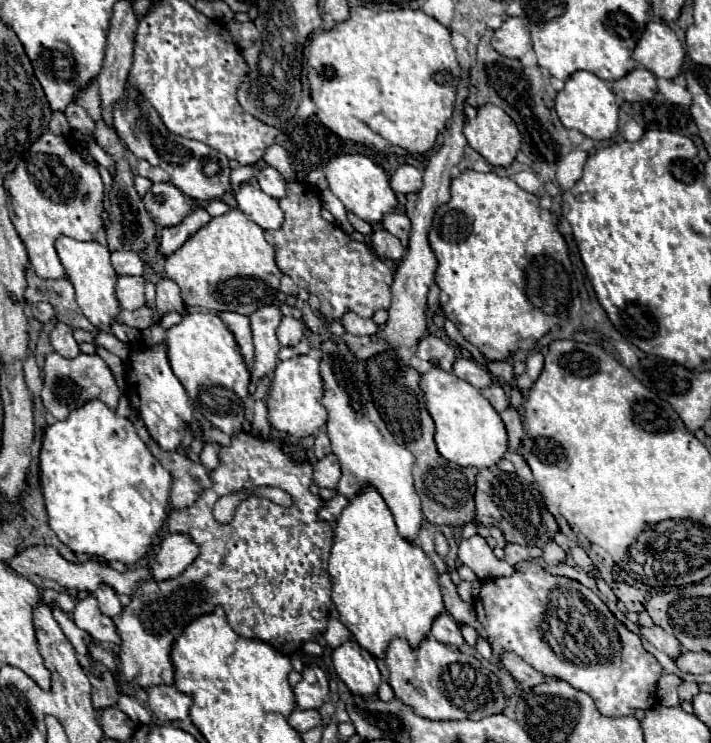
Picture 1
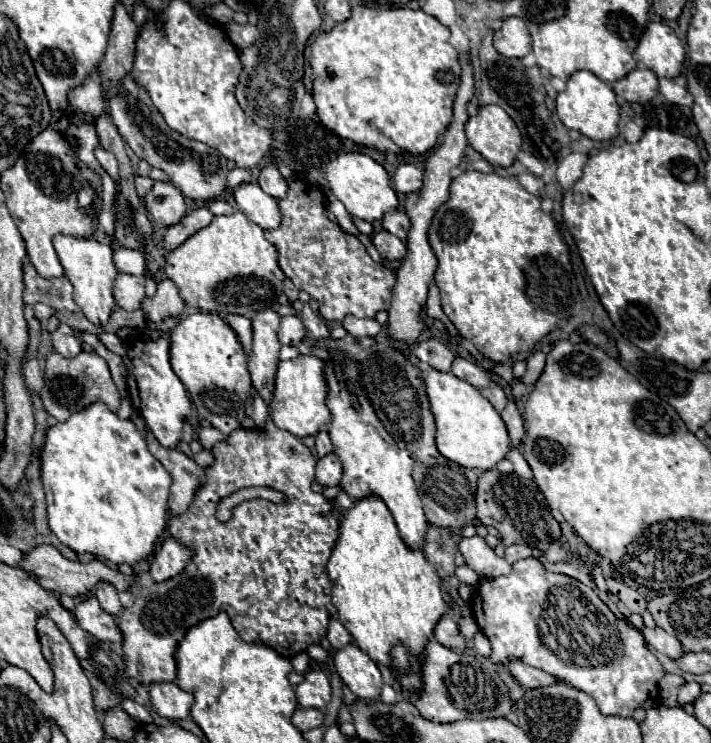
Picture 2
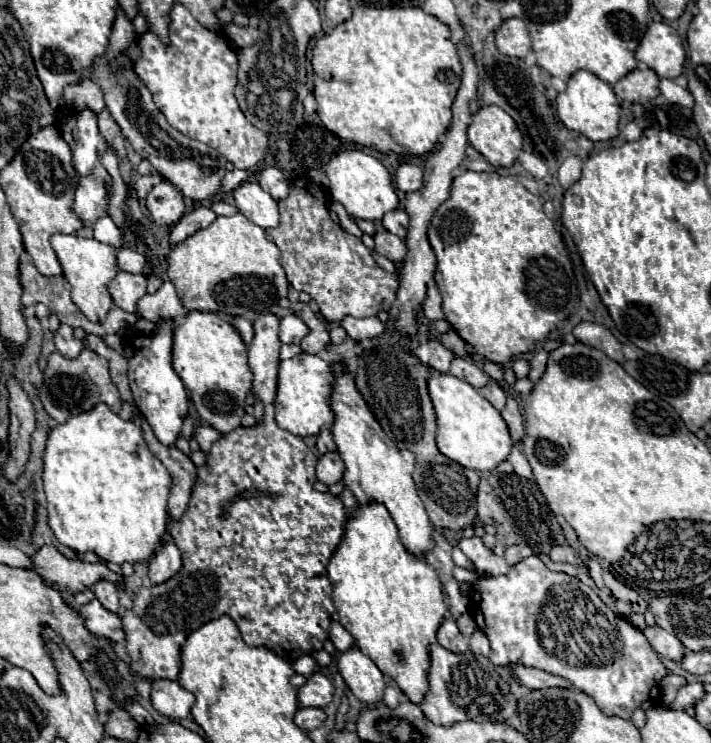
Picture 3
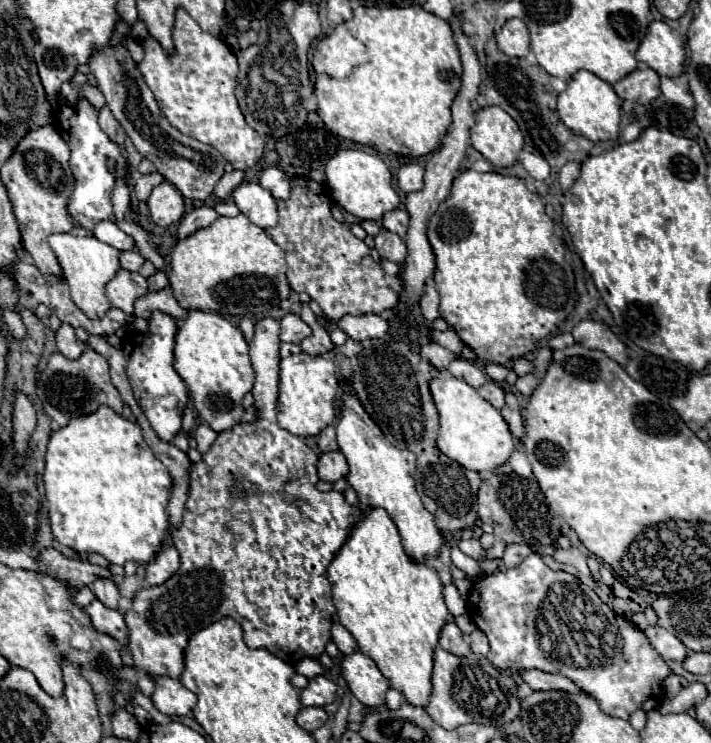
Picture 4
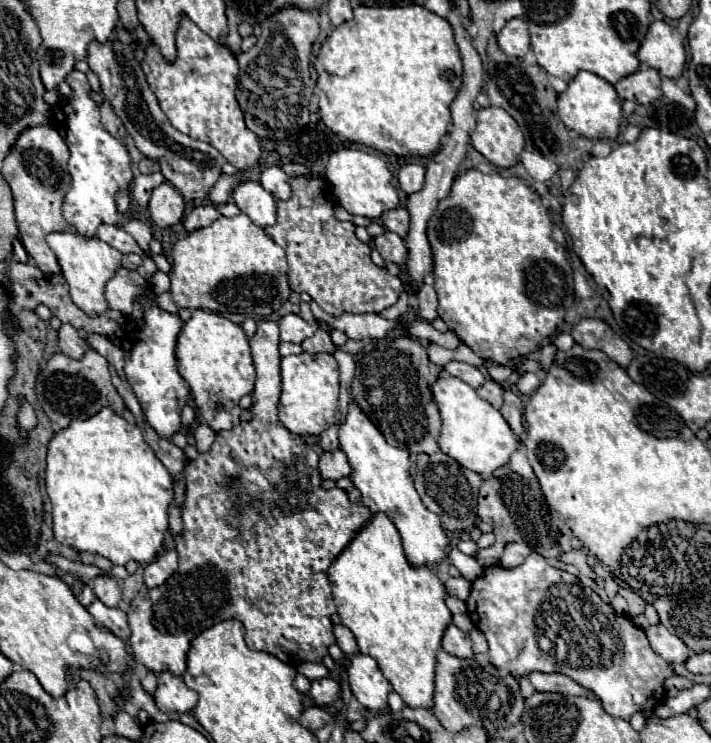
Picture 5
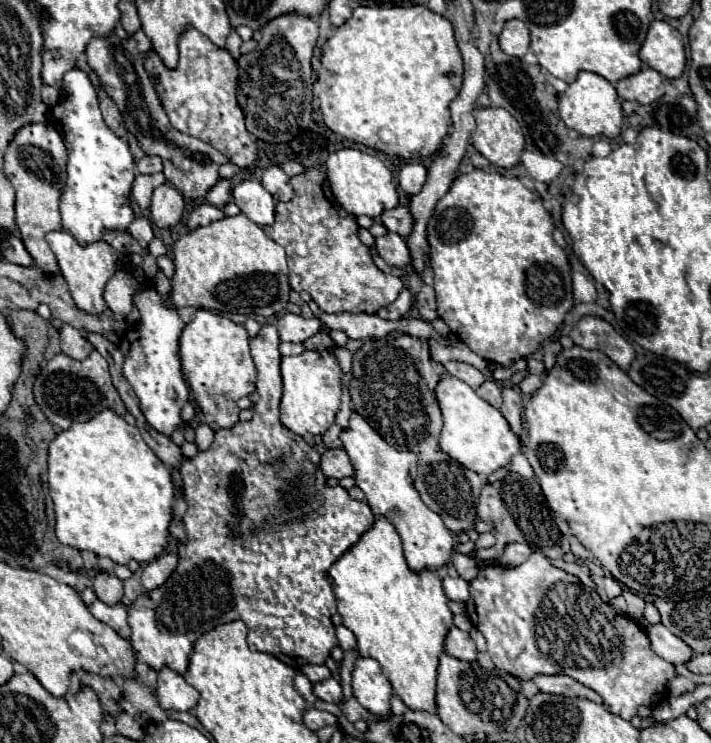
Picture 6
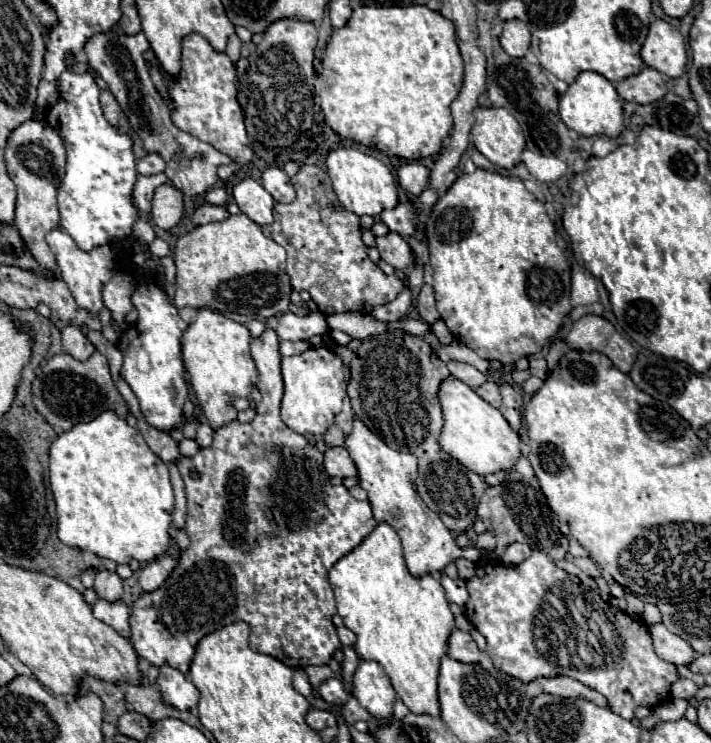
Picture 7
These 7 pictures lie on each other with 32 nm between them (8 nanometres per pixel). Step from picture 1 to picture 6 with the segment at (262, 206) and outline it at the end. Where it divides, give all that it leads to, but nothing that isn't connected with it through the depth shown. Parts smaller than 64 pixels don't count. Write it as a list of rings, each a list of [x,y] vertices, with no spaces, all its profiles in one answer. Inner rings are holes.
[[[244,180],[232,190],[236,206],[258,226],[274,224],[274,198],[258,180]]]

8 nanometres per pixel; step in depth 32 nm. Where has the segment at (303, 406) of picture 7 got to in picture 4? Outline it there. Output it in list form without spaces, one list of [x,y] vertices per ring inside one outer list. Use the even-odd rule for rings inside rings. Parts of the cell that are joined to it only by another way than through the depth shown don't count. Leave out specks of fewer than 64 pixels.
[[[300,352],[280,362],[280,398],[278,398],[278,424],[296,436],[320,434],[326,426],[336,422],[336,396],[338,376],[336,362],[324,356],[308,356]]]

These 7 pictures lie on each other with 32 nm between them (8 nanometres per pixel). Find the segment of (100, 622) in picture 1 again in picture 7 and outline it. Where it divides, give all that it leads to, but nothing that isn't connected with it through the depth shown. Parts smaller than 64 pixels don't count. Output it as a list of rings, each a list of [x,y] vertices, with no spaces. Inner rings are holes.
[[[98,600],[94,606],[94,616],[98,620],[102,620],[104,624],[112,626],[120,636],[124,638],[130,638],[130,624],[128,624],[128,618],[130,618],[130,606],[124,604],[122,600],[116,600],[116,602],[108,602],[108,600]]]

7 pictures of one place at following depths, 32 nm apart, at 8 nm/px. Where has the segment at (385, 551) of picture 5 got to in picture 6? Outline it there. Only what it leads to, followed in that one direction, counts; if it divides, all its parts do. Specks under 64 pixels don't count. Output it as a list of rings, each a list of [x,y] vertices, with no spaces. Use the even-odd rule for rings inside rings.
[[[378,518],[372,530],[368,530],[342,558],[338,558],[332,564],[328,578],[334,588],[342,624],[356,634],[358,654],[380,662],[396,696],[400,696],[410,710],[416,710],[416,712],[424,710],[424,712],[436,714],[438,658],[444,652],[444,638],[448,630],[454,626],[452,612],[448,608],[448,598],[444,594],[440,578],[430,570],[416,574],[408,568],[406,558],[402,554],[400,536],[396,528],[392,528],[392,524],[388,524],[388,520],[384,518]]]

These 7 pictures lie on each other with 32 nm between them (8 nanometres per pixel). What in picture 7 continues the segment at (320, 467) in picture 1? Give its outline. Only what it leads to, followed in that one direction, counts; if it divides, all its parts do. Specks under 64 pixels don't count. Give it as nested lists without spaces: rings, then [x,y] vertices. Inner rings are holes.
[[[334,446],[334,448],[326,450],[324,468],[326,468],[326,472],[330,476],[340,476],[340,478],[348,478],[348,476],[356,476],[358,474],[348,450],[342,448],[342,446]]]

